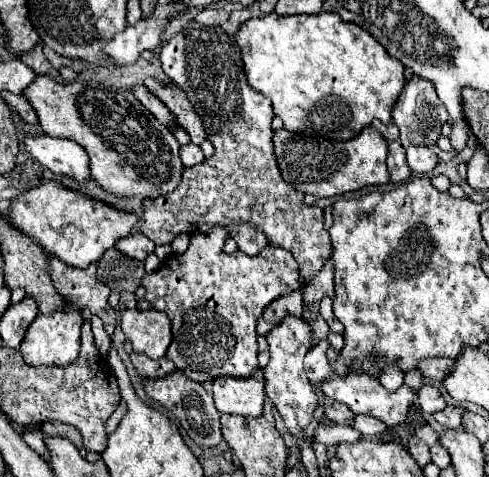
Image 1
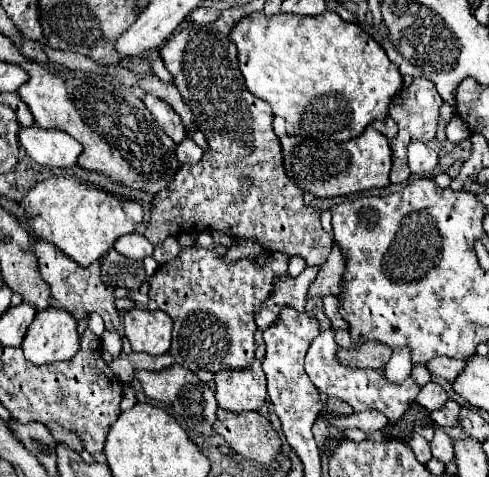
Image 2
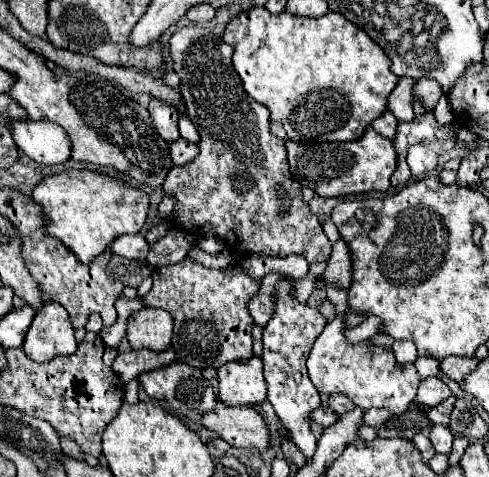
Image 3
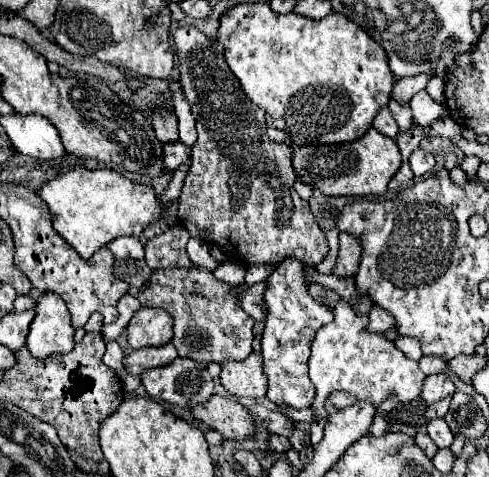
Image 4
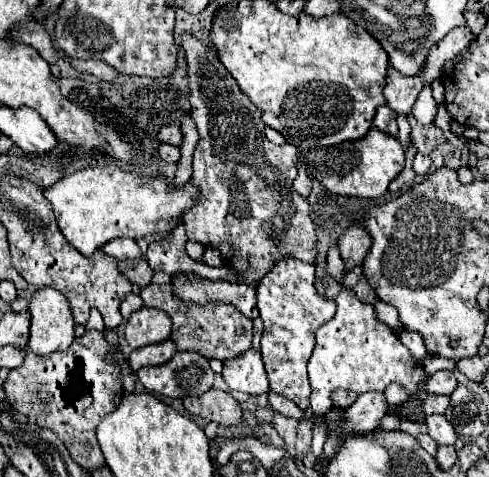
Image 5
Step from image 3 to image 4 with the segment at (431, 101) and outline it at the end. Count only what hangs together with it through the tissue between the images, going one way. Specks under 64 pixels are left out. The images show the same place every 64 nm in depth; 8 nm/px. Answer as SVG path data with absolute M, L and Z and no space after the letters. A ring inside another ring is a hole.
M434 76L430 82L428 82L428 86L426 86L426 90L428 90L428 94L436 100L436 102L442 103L445 99L445 81Z

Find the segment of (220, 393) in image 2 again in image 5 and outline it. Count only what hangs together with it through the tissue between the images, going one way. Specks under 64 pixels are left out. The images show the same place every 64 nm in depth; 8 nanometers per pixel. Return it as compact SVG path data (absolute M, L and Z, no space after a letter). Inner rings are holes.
M254 348L248 352L224 360L222 370L224 382L230 390L246 392L246 394L264 394L268 392L268 376L264 370L262 354Z

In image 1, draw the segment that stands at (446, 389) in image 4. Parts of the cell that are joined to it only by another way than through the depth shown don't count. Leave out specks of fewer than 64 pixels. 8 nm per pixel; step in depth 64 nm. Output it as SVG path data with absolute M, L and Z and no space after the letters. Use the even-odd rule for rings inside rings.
M426 384L424 388L418 390L418 404L420 404L422 412L434 414L446 406L446 400L442 398L442 392L436 386Z

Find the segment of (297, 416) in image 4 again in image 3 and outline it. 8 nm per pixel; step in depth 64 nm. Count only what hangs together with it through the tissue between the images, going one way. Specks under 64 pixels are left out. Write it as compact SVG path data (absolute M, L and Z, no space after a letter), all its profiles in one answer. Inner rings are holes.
M322 407L311 413L311 422L318 423L324 427L328 427L338 419L338 415L332 411L326 411Z

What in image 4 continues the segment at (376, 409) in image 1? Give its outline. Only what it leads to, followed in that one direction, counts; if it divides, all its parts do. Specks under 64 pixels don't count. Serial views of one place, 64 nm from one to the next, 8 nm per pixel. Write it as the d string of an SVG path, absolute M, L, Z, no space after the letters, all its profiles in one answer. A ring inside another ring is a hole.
M338 300L334 306L334 320L316 332L312 356L308 360L310 380L316 388L316 400L312 402L314 422L310 424L312 448L316 448L316 444L324 438L324 426L328 424L326 400L334 390L344 390L372 404L384 402L390 394L396 394L400 404L406 404L420 394L426 376L418 368L418 362L410 360L382 332L370 332L368 324L370 318L366 314L358 314L350 302Z

